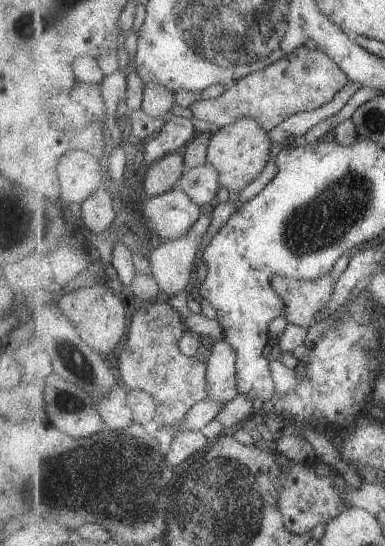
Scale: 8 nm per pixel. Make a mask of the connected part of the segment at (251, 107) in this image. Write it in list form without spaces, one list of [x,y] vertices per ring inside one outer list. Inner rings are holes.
[[[305,45],[293,53],[267,65],[263,70],[249,74],[233,83],[221,97],[200,100],[190,105],[192,115],[199,121],[208,121],[212,127],[222,127],[251,117],[267,131],[299,112],[311,111],[333,101],[335,95],[350,83],[347,73],[323,49],[314,50]]]

